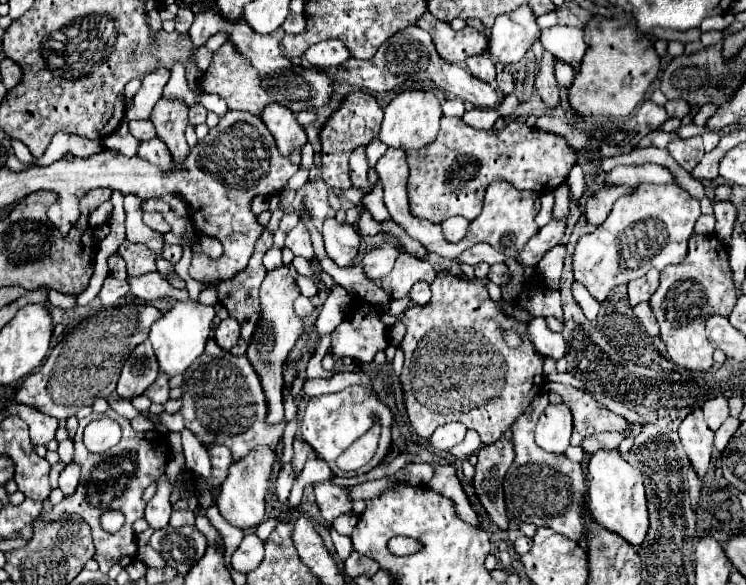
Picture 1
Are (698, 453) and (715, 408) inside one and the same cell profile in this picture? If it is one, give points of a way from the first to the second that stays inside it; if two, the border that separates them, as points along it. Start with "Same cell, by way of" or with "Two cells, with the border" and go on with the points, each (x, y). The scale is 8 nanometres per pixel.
Two cells, with the border (702, 409), (702, 411), (704, 412), (704, 419), (707, 423), (707, 426), (714, 431)

